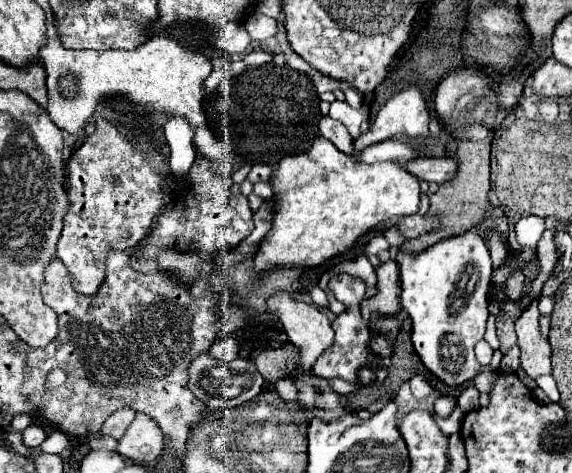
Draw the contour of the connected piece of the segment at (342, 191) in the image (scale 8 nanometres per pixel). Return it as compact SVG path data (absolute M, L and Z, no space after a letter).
M318 136L312 148L300 156L282 158L270 178L276 194L274 206L274 224L272 230L264 236L260 250L254 260L256 270L266 270L274 266L318 266L328 258L338 256L350 250L356 240L378 224L388 224L392 220L416 214L420 204L420 180L414 178L404 166L396 162L374 162L364 164L356 162L352 156L342 154L326 138Z

